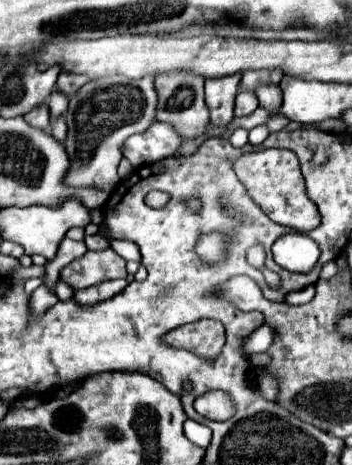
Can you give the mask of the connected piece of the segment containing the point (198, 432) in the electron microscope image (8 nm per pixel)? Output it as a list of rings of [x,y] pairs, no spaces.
[[[188,419],[188,421],[184,423],[184,431],[186,431],[186,437],[188,437],[194,445],[198,445],[198,447],[202,447],[202,449],[208,447],[210,437],[212,437],[212,431],[210,431],[206,425],[200,425],[200,423]]]

